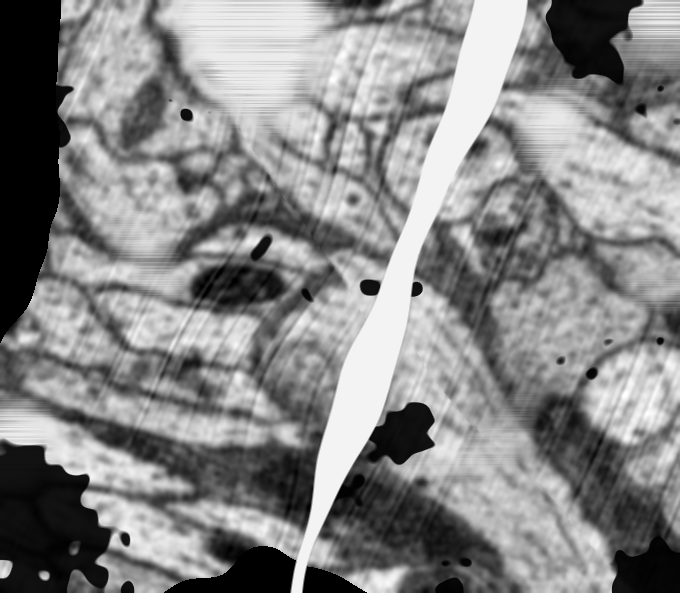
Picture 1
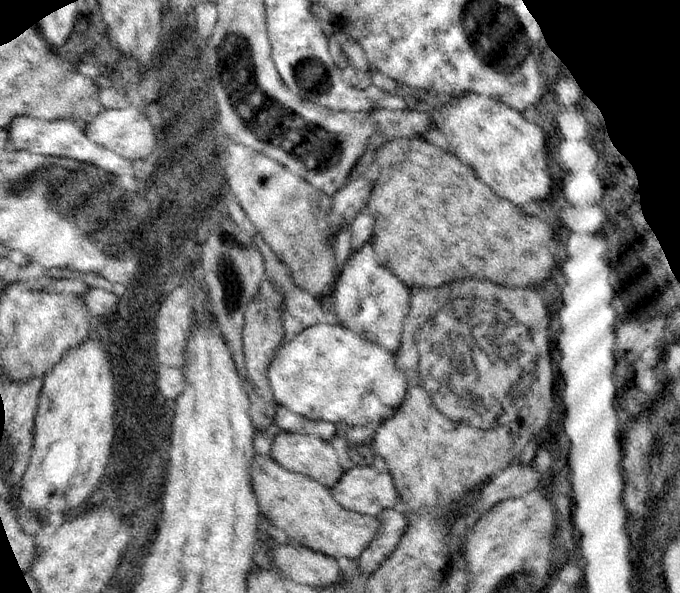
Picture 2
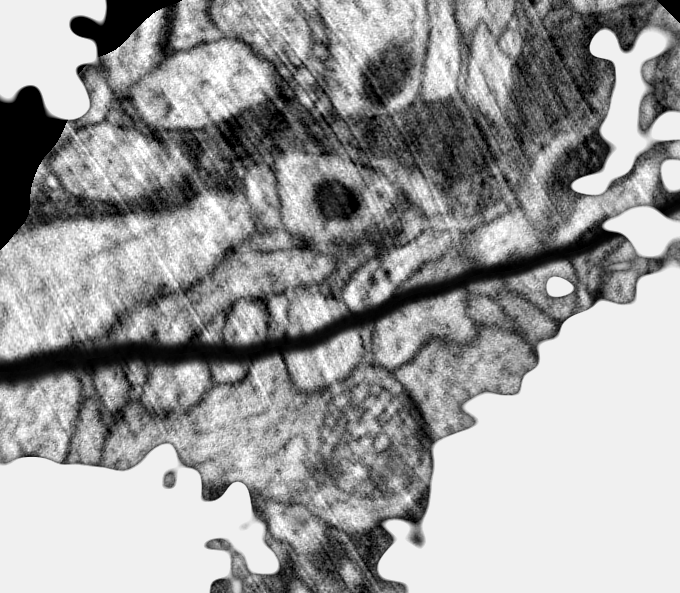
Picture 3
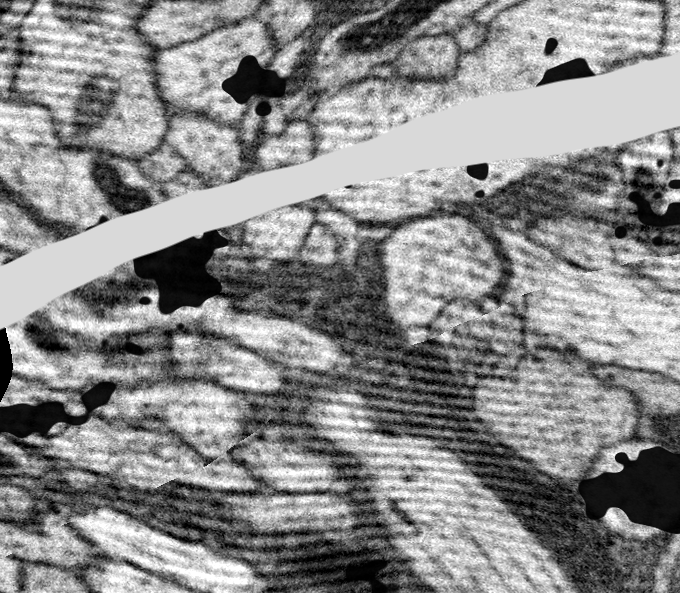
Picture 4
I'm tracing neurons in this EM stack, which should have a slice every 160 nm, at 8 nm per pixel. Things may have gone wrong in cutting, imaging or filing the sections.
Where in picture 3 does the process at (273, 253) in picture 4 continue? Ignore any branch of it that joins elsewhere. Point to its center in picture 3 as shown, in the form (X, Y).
(244, 330)

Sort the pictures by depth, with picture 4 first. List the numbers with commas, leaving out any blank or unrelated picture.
4, 1, 2, 3

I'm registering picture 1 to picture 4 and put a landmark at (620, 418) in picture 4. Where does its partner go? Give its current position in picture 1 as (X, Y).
(655, 312)

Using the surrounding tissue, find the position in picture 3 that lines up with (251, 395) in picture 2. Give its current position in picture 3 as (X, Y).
(291, 256)

